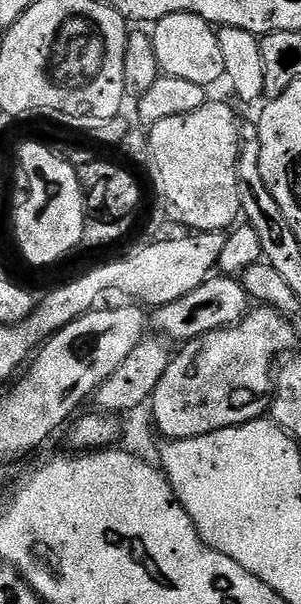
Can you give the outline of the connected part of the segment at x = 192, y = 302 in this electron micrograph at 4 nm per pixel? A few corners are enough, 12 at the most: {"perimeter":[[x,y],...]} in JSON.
{"perimeter":[[221,273],[153,308],[152,327],[185,341],[233,327],[250,294]]}

